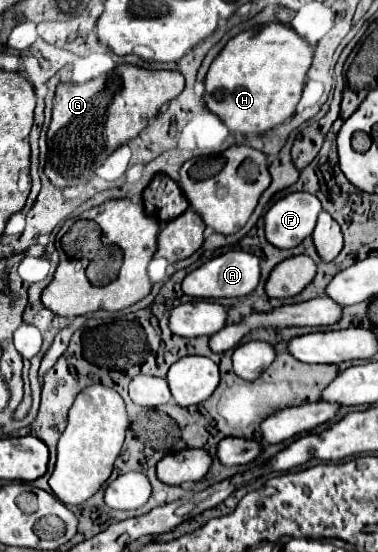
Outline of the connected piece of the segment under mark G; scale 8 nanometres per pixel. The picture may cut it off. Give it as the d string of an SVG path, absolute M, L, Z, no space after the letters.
M118 65L88 83L60 83L54 97L52 123L48 129L48 159L44 175L56 187L84 185L94 171L120 145L134 139L158 109L184 89L180 71L148 71L138 65Z

